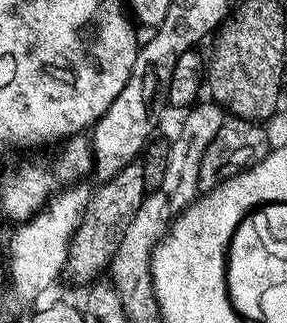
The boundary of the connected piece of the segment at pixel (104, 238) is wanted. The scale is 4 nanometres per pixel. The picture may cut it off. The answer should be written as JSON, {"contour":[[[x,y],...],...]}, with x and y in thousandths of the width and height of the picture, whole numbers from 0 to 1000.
{"contour":[[[488,498],[439,511],[439,523],[425,523],[397,548],[352,563],[348,582],[317,594],[286,684],[244,746],[233,861],[251,861],[265,876],[310,873],[307,879],[317,879],[366,848],[411,759],[425,759],[425,734],[453,684],[467,684],[467,659],[481,659],[481,635],[495,635],[502,619],[509,594],[495,548],[498,520],[502,508]]]}

